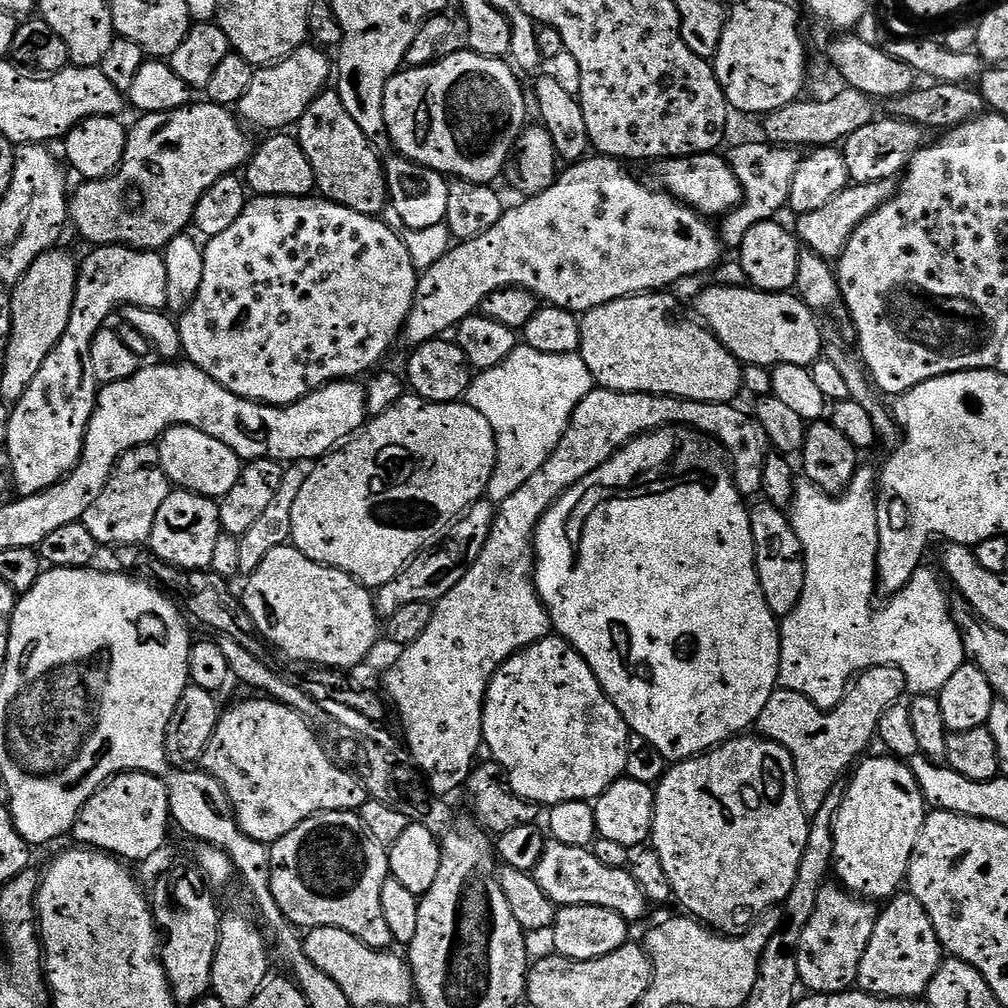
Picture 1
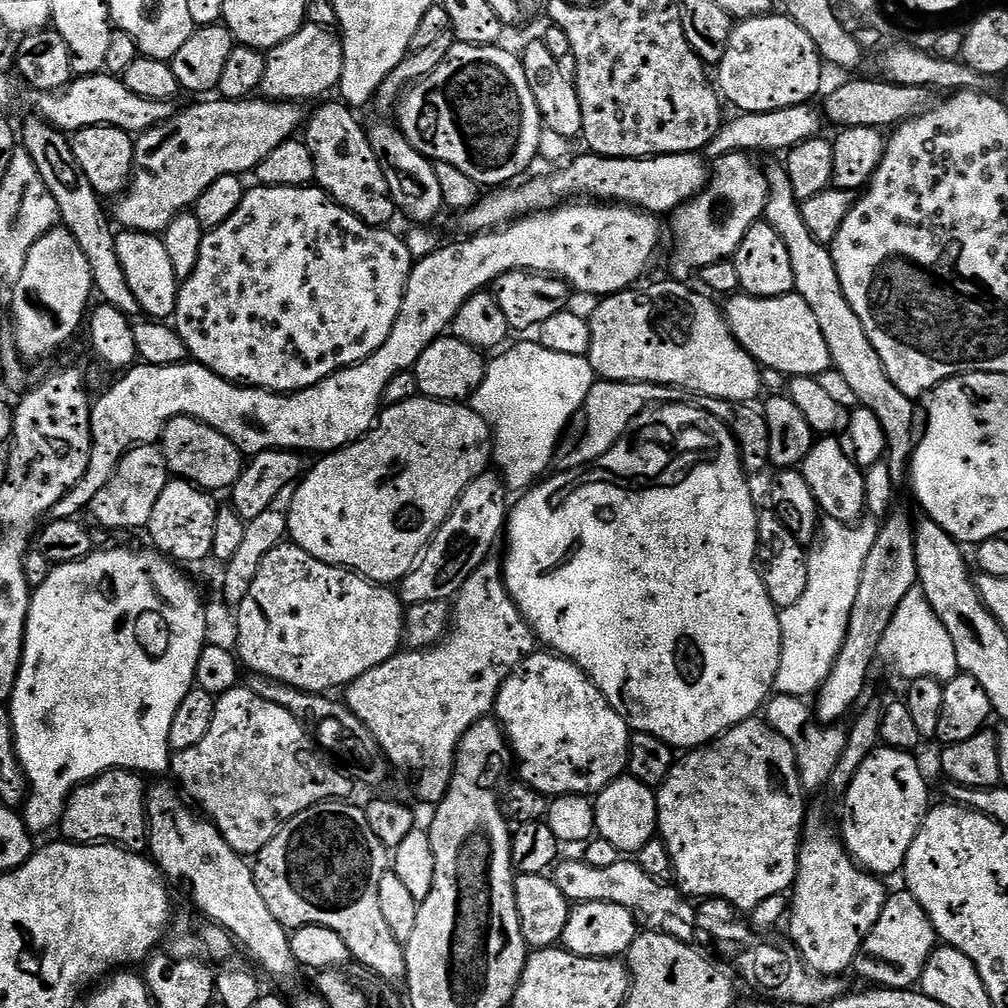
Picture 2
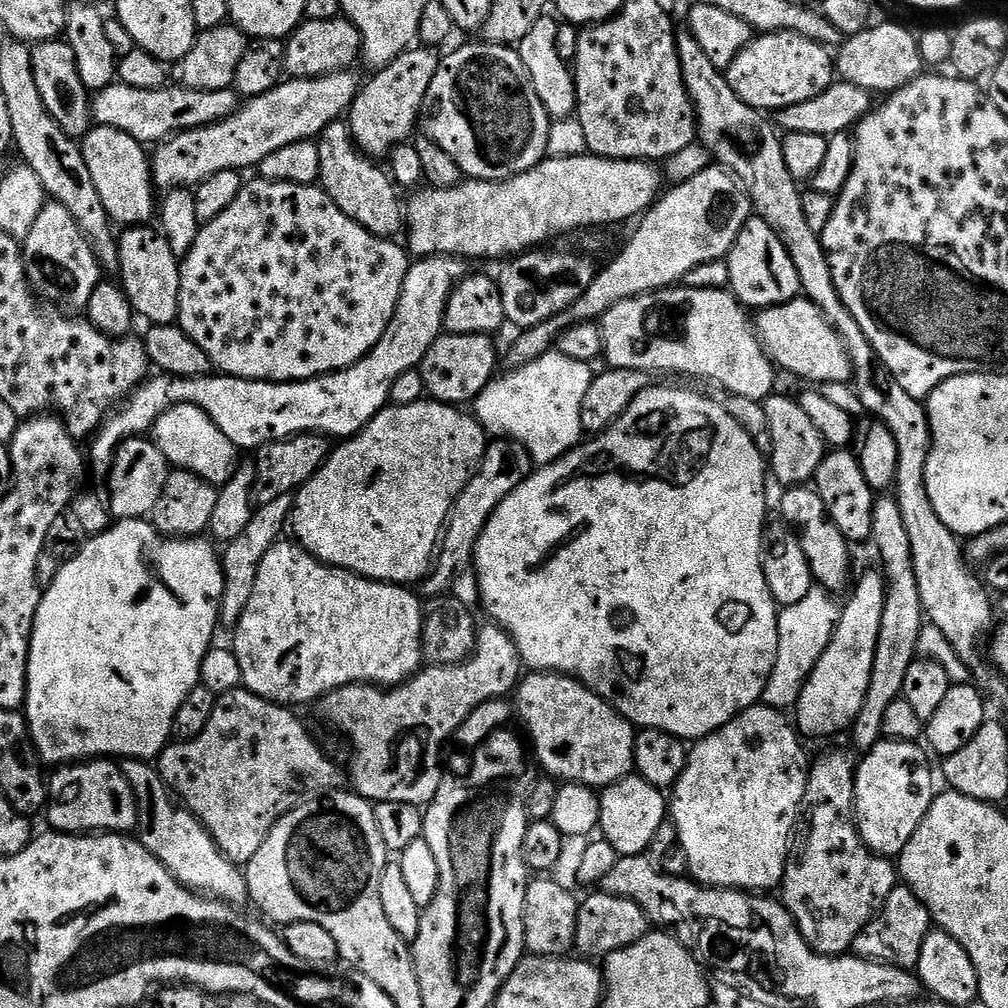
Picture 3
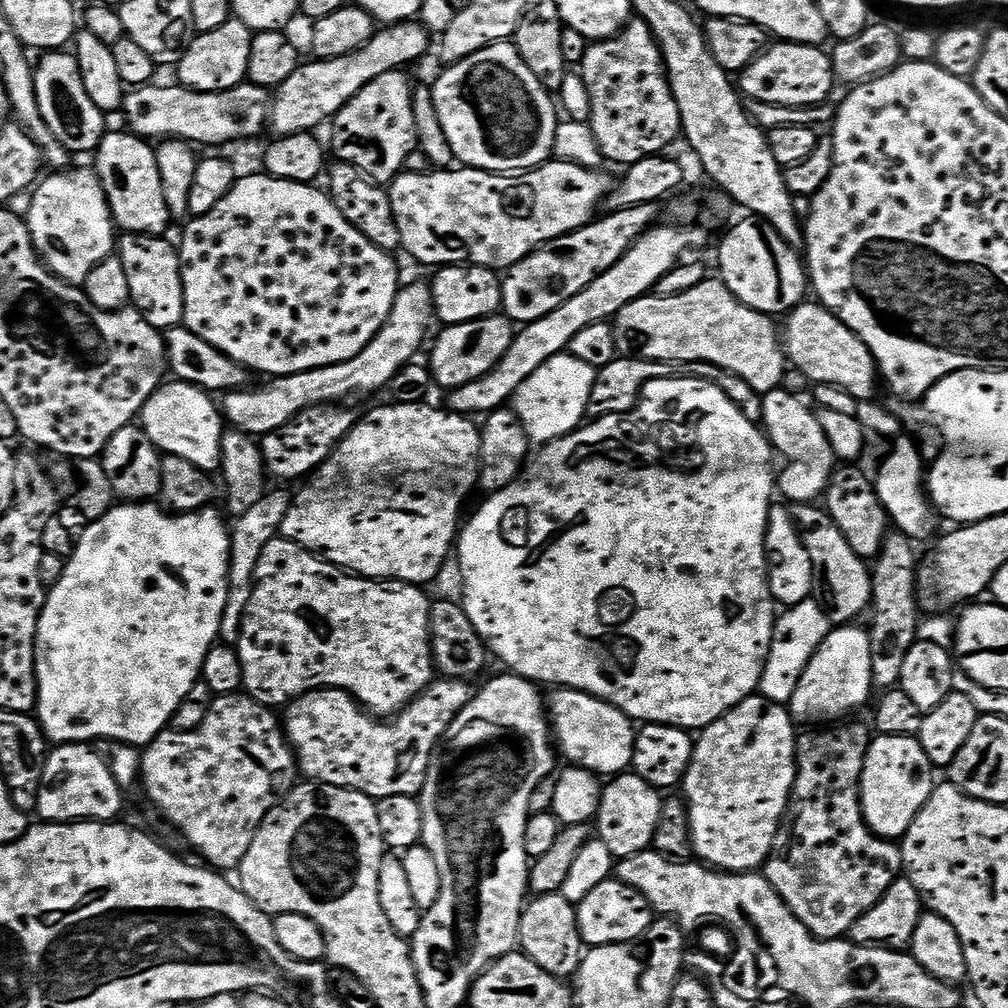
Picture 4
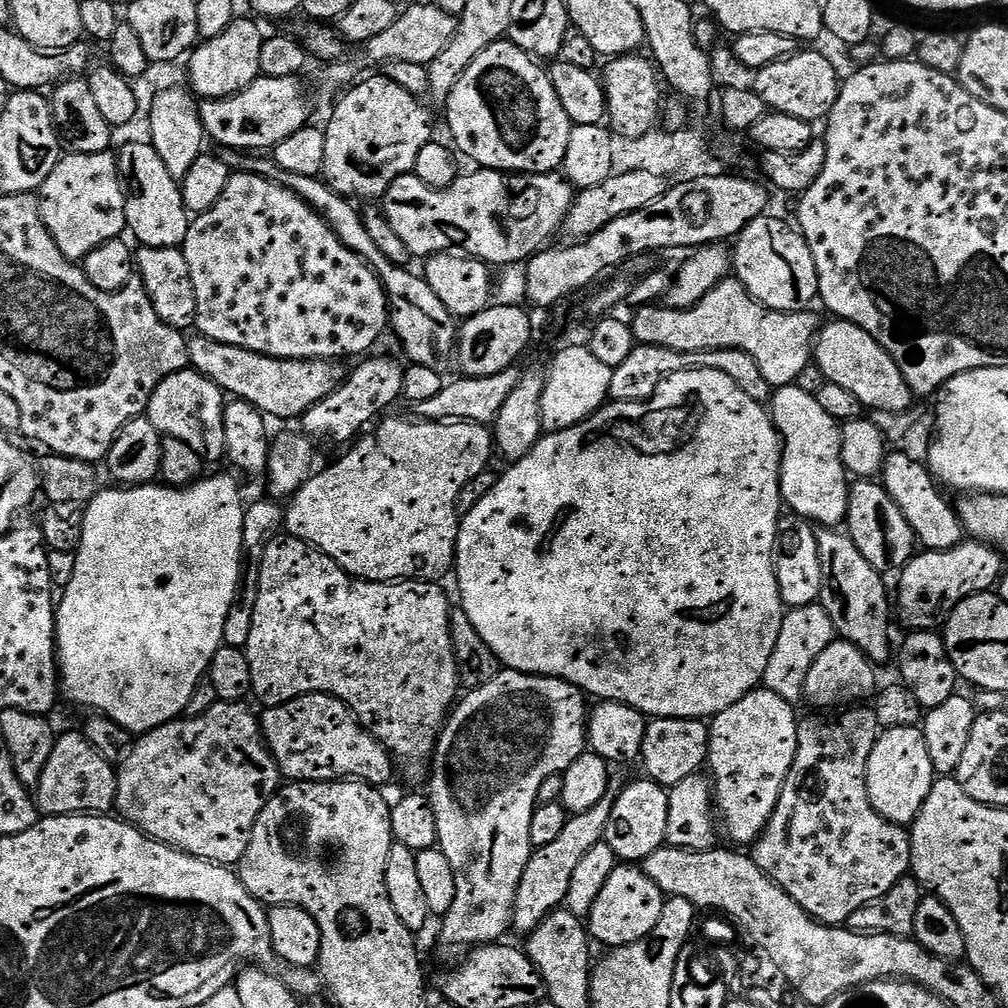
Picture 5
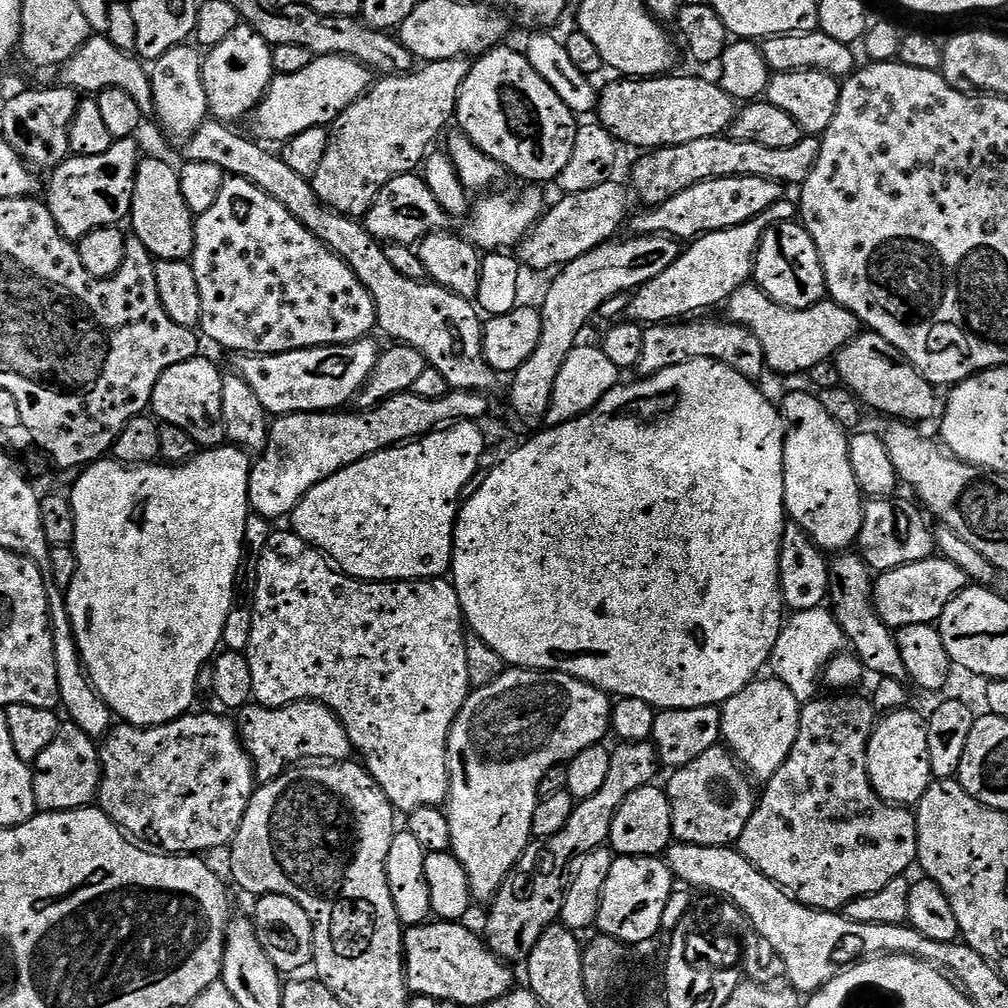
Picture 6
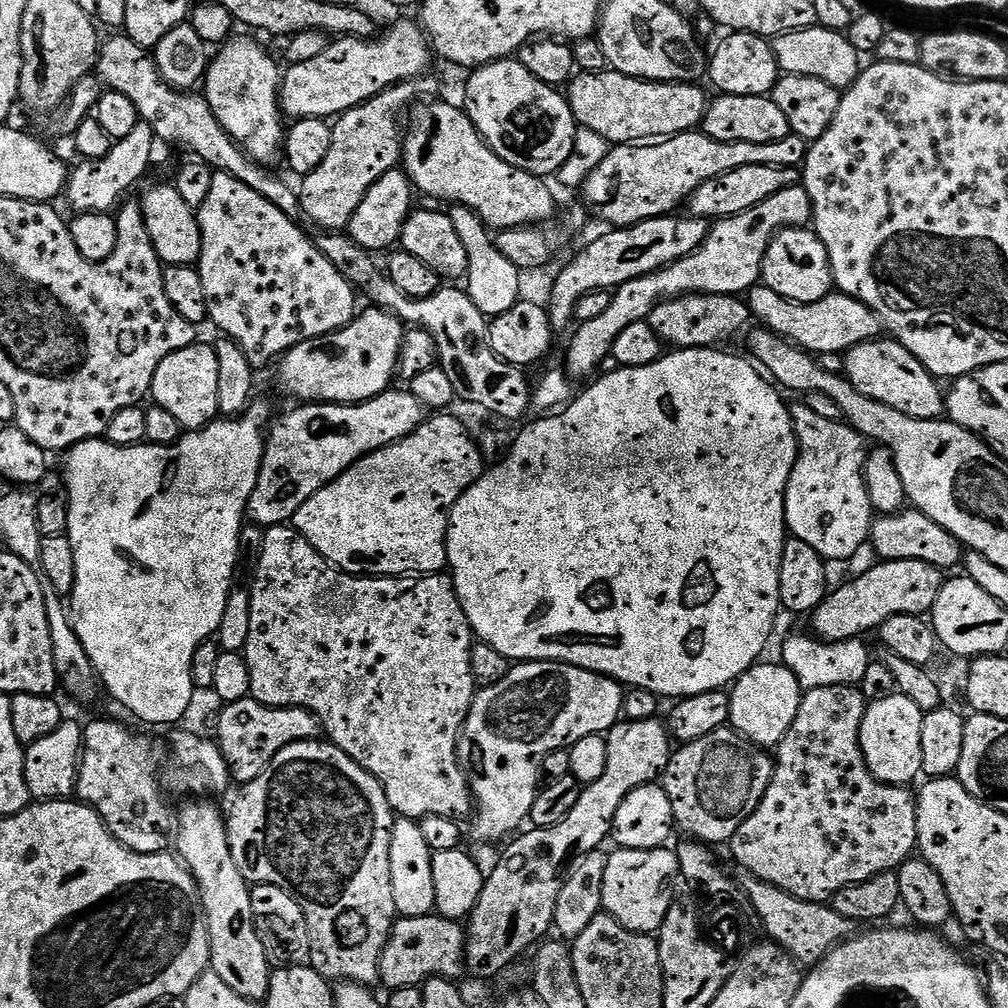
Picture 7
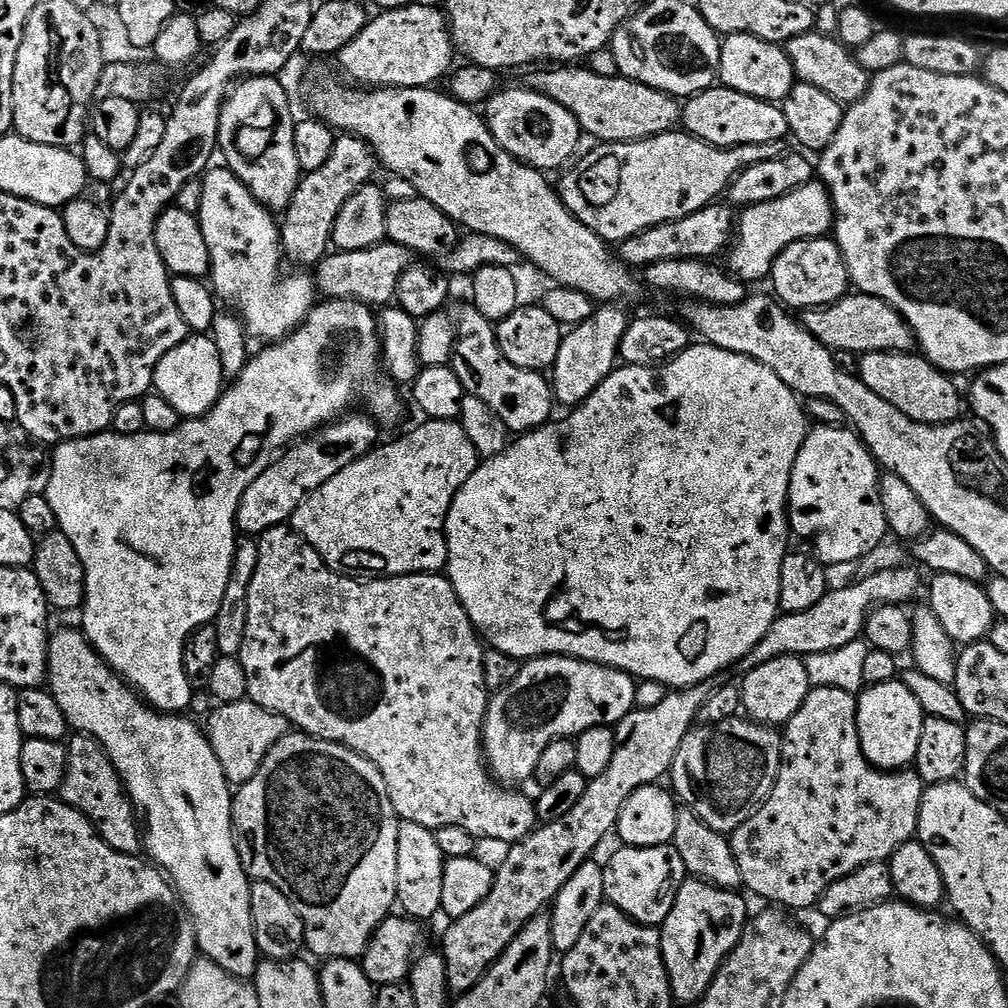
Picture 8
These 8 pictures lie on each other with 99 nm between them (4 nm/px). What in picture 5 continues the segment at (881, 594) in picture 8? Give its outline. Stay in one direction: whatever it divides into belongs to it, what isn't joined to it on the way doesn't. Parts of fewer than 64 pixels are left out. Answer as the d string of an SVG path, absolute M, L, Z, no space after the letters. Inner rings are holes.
M961 542L945 552L921 551L913 555L899 573L900 585L894 588L895 611L896 608L900 611L905 629L935 629L943 625L948 615L966 598L993 591L1005 571L1003 563L1005 561L996 549L979 542Z

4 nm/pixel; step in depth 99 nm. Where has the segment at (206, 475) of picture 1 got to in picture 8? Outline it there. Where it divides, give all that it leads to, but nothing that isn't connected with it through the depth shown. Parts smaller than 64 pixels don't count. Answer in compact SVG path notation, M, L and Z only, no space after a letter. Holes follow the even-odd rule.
M190 334L181 344L174 346L174 350L158 362L152 382L154 391L166 398L181 418L205 416L218 403L220 393L226 387L222 358L218 358L218 346L214 346L211 335Z

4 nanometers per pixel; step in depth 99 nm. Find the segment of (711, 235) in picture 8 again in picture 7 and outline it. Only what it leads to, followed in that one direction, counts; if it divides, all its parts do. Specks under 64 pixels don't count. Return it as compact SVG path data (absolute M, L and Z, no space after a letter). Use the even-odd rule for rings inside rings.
M679 216L660 217L658 219L644 220L642 223L634 224L629 228L611 229L594 242L590 243L578 256L574 257L564 269L556 276L556 281L552 284L552 293L546 299L548 317L552 319L553 329L560 330L568 323L573 323L576 314L576 304L579 300L591 292L603 292L605 290L615 290L626 282L634 278L642 278L651 272L662 270L666 265L673 264L674 261L688 257L690 253L697 250L704 244L708 237L711 225L709 221L698 219L693 216L678 218Z

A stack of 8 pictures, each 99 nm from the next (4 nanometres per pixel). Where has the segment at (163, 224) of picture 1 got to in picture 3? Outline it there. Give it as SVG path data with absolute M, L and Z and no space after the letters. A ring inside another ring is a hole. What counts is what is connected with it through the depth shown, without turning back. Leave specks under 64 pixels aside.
M345 70L325 76L301 76L285 79L266 94L245 99L236 111L230 113L224 120L207 124L201 128L187 128L185 132L169 136L150 156L155 187L164 188L163 190L191 189L222 170L240 172L245 170L244 168L255 169L270 154L274 154L274 150L282 150L282 146L290 146L290 142L316 140L320 132L326 130L326 126L341 119L351 109L352 103L356 100L356 94L362 87L362 80L359 80L354 73L355 71Z

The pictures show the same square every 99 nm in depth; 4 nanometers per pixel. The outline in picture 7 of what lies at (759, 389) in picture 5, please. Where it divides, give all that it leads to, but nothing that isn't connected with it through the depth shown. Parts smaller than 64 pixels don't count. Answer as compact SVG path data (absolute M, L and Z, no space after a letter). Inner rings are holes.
M679 296L676 300L666 300L648 315L647 323L652 327L652 333L665 345L673 349L681 348L715 348L724 346L727 340L732 340L736 335L747 333L754 317L748 309L747 303L740 296Z

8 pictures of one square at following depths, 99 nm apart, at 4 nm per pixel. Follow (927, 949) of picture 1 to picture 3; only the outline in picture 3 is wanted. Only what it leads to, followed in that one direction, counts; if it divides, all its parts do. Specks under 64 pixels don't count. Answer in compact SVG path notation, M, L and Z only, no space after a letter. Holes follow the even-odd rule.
M897 886L890 890L890 898L880 907L872 921L854 938L851 951L867 960L877 960L893 964L899 968L915 969L922 942L928 932L933 931L932 916L926 910L924 903L919 900L912 889L907 886Z

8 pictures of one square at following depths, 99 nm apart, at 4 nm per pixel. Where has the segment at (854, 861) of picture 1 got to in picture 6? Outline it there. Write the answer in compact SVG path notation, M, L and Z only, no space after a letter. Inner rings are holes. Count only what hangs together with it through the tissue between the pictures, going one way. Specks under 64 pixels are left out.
M913 710L889 712L872 730L868 743L868 777L874 790L888 804L916 806L934 783L930 742L925 717Z

